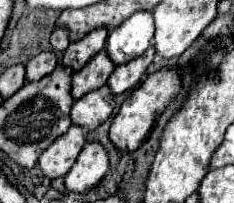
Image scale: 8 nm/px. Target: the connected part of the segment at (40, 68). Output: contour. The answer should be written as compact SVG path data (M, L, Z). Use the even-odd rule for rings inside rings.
M42 52L38 56L34 56L32 60L28 60L26 64L26 80L40 80L46 74L54 72L54 68L58 66L58 58L54 52Z

